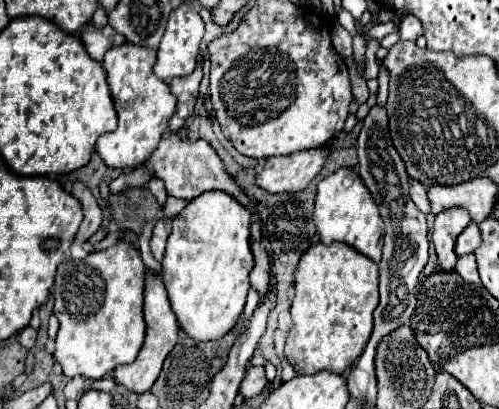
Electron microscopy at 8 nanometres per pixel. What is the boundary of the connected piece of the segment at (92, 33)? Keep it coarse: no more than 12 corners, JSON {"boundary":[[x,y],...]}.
{"boundary":[[86,22],[80,38],[88,54],[102,62],[106,48],[124,44],[114,28]]}

